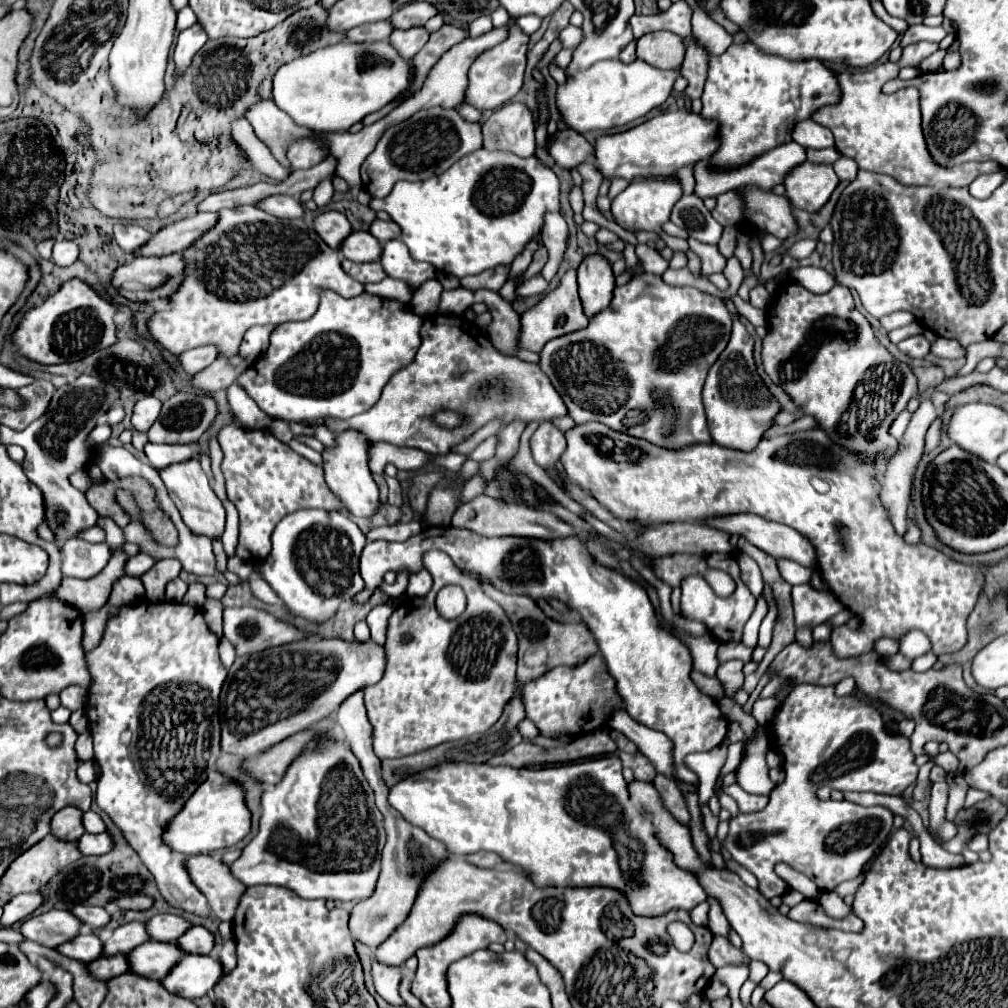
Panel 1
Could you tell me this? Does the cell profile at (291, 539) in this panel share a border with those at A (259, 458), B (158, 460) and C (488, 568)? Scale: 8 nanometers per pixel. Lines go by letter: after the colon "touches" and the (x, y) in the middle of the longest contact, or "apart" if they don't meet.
A: touches (291, 513)
B: apart
C: touches (360, 572)

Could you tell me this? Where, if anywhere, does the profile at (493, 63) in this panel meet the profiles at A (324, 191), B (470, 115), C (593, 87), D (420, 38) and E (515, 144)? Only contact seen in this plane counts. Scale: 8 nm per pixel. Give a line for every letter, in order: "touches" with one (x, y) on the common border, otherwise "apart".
A: apart
B: touches (474, 107)
C: apart
D: apart
E: touches (499, 107)

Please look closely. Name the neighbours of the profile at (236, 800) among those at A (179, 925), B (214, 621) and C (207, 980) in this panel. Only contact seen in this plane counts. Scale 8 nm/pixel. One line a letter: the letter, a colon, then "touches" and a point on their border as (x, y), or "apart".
A: apart
B: apart
C: apart

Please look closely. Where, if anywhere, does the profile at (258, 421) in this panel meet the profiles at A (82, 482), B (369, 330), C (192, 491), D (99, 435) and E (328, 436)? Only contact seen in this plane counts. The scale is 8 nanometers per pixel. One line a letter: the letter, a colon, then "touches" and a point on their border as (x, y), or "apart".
A: apart
B: touches (254, 401)
C: apart
D: apart
E: apart

